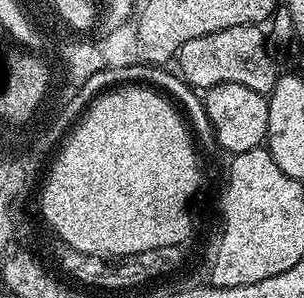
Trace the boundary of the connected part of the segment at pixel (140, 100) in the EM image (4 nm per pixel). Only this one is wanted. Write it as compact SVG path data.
M117 86L112 90L102 91L93 101L95 102L86 110L85 117L72 125L69 135L56 149L55 156L57 158L49 168L52 177L48 191L45 192L45 213L49 216L49 220L52 220L57 231L61 232L66 240L69 240L67 246L71 246L75 250L84 248L89 249L89 251L121 252L126 257L139 254L143 250L159 250L159 246L184 245L185 239L188 236L190 239L195 228L194 221L191 219L191 201L197 195L200 174L197 152L193 149L192 138L189 137L190 125L183 119L182 113L160 91L149 86Z

